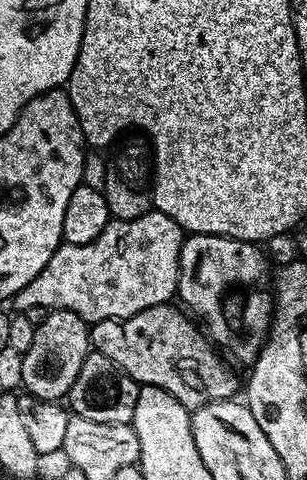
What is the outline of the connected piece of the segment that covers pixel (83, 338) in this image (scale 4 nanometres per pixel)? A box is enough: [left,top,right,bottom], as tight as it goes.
[23,314,90,405]

